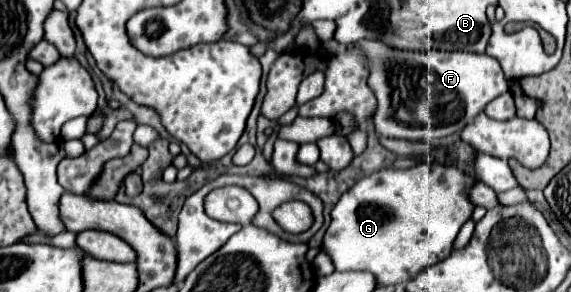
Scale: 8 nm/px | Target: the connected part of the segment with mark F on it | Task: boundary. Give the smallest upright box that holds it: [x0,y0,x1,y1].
[354,40,508,140]

